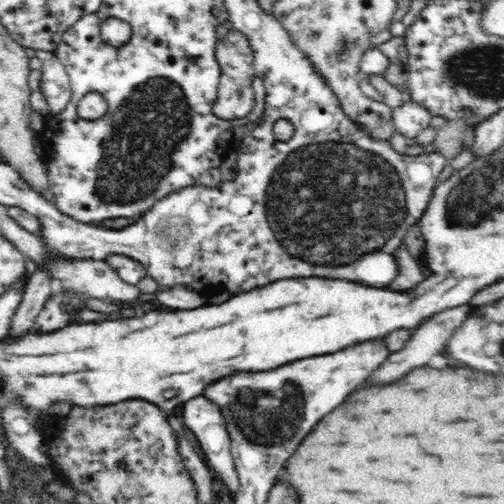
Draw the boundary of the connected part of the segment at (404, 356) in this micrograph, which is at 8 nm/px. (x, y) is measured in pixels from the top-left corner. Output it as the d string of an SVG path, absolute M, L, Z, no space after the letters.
M463 305L457 308L448 308L439 314L436 314L425 321L423 321L412 334L404 348L398 350L398 352L392 352L389 354L390 358L380 364L372 376L370 376L370 384L378 384L378 386L384 386L384 384L390 384L394 380L400 380L404 378L408 372L412 372L414 368L420 368L424 366L434 354L440 354L446 346L447 340L454 334L454 331L468 318L468 315L472 312L472 306Z

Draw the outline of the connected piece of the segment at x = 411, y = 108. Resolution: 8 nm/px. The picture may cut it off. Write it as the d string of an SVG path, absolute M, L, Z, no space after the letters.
M407 101L393 109L394 130L412 140L421 130L430 127L432 115L422 104Z

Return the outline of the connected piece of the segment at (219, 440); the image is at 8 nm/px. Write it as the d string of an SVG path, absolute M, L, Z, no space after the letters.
M198 396L198 398L192 398L184 404L184 410L182 410L182 418L184 418L184 426L188 426L193 434L200 442L200 447L206 455L206 463L209 467L214 468L217 474L223 478L224 484L229 488L229 491L233 494L240 488L240 481L238 481L238 475L236 469L234 469L234 461L231 453L231 438L226 432L226 424L224 424L224 418L220 414L220 408L216 404L212 404L210 400L206 400L204 396Z

